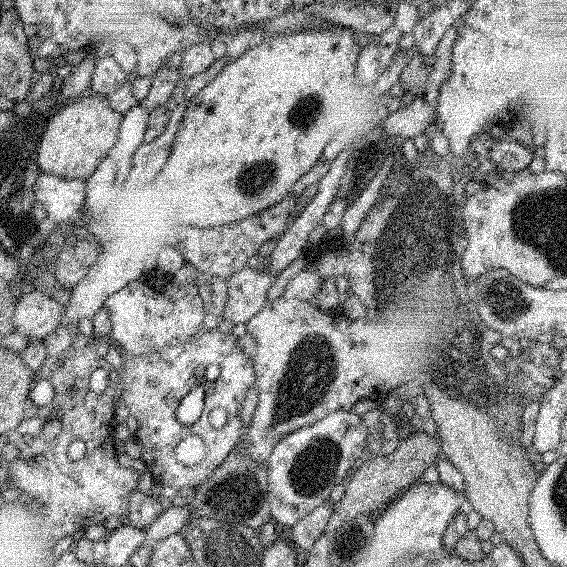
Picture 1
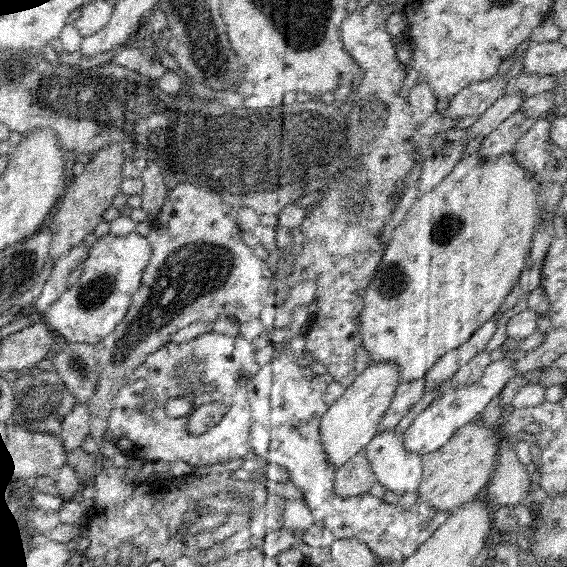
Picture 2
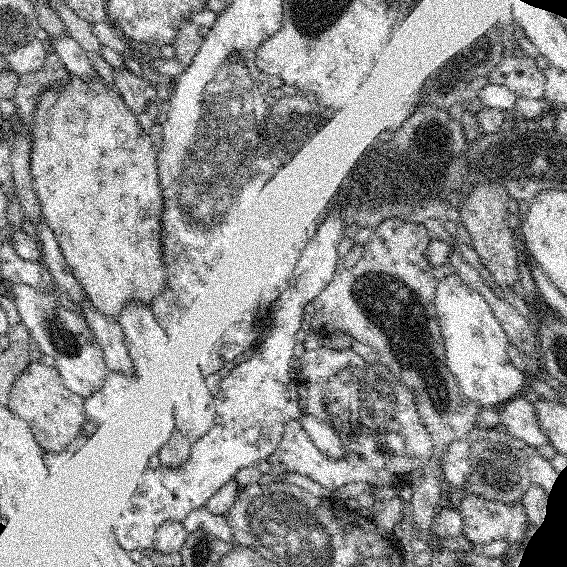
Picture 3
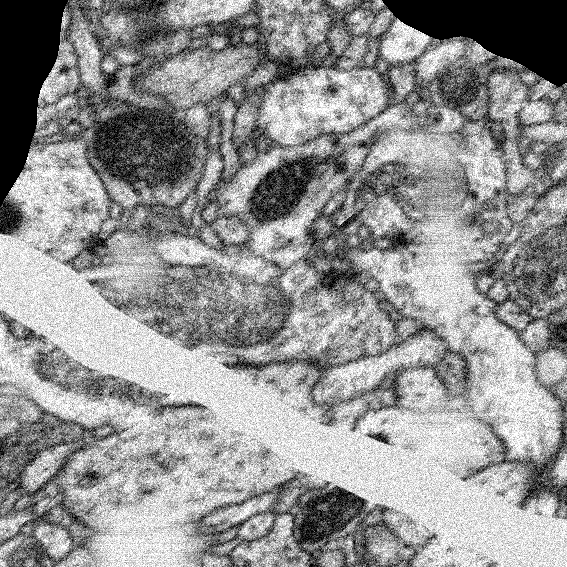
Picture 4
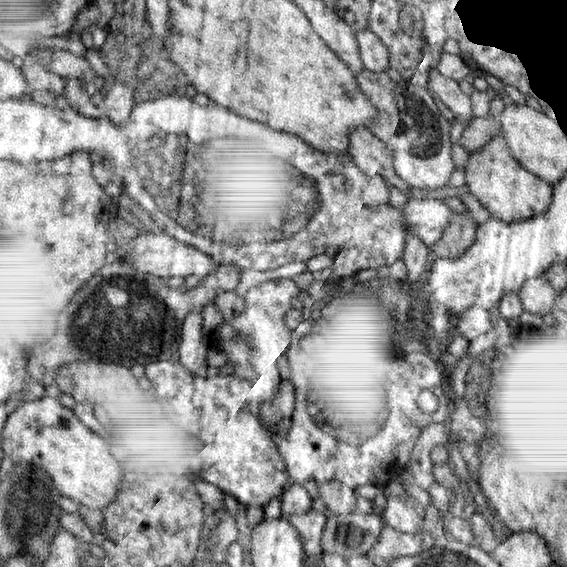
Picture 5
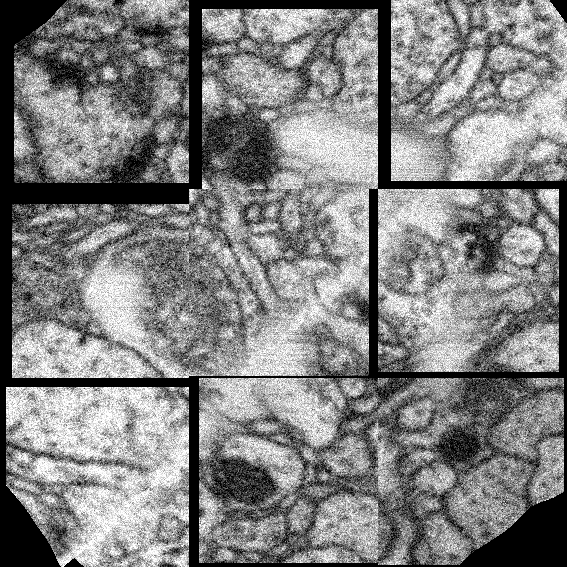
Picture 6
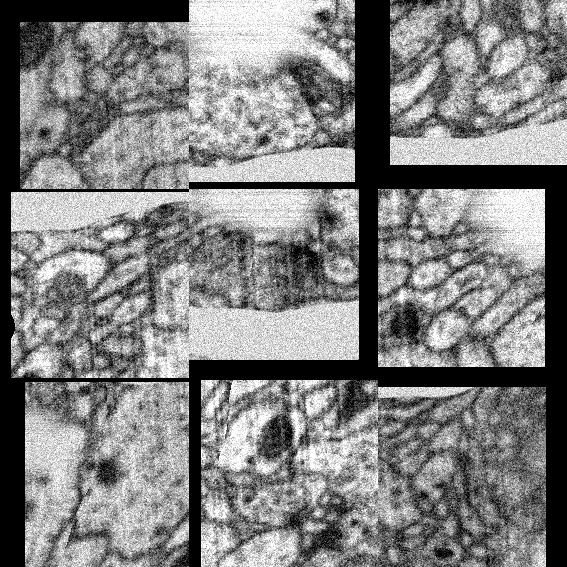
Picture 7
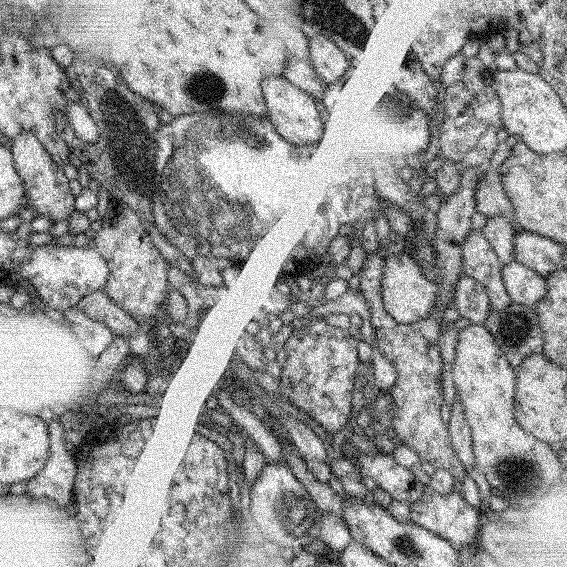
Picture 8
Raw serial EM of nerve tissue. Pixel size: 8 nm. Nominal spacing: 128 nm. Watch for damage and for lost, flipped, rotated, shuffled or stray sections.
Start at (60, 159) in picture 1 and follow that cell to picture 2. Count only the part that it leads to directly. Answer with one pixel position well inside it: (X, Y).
(453, 474)

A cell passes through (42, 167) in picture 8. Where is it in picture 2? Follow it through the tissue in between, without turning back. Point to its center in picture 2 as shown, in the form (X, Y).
(281, 4)

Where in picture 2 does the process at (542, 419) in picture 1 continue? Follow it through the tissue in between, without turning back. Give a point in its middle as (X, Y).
(126, 16)

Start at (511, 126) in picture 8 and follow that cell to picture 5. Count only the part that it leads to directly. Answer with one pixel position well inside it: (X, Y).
(535, 142)

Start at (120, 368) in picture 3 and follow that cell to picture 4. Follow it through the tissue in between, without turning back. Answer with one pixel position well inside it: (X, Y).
(342, 418)

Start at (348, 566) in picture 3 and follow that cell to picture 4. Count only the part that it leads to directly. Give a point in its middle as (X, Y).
(558, 242)

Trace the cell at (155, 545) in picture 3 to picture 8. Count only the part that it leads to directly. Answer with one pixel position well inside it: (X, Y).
(525, 288)

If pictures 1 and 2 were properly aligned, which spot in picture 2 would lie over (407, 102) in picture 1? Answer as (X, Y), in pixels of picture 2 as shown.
(436, 127)

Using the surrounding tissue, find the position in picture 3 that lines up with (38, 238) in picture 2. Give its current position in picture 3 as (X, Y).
(548, 312)

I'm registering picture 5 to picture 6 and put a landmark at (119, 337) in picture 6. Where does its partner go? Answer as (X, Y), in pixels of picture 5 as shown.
(215, 117)

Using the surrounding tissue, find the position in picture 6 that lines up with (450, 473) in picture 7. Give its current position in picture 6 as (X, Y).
(263, 274)

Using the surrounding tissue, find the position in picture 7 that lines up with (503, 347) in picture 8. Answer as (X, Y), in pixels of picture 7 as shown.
(386, 299)

